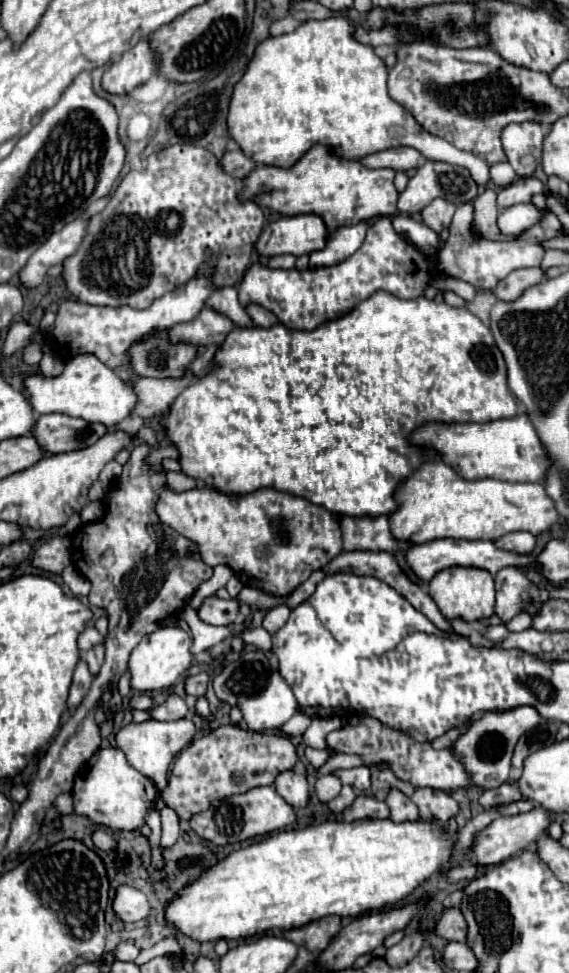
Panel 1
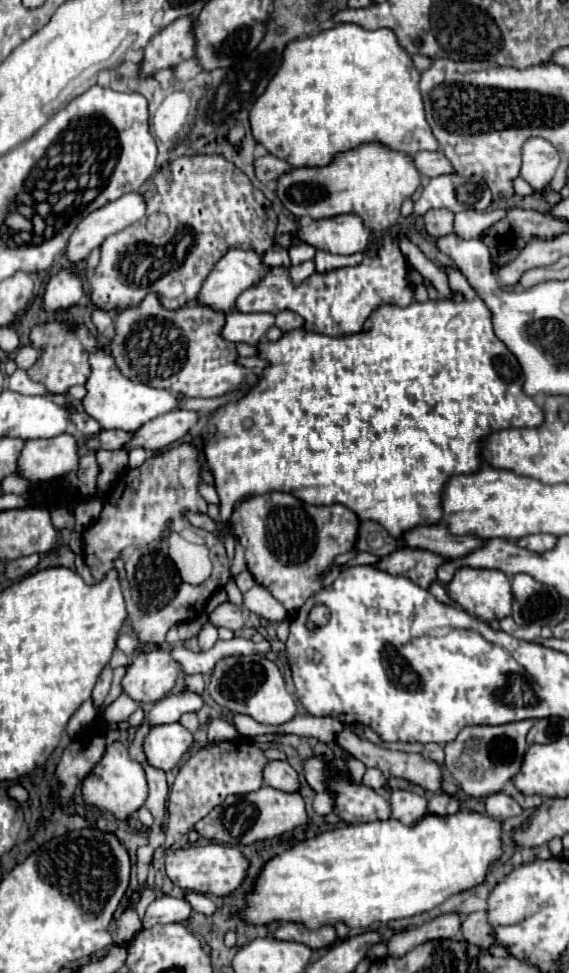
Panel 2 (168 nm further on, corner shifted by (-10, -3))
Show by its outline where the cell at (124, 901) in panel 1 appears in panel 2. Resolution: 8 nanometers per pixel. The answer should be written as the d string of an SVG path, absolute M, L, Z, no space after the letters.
M162 897L150 903L142 923L144 927L154 927L158 923L178 923L178 921L188 921L192 915L192 907L184 899L174 899L174 897Z

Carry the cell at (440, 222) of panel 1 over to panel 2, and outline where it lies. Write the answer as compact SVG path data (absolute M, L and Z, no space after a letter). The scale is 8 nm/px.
M430 209L424 213L424 229L430 237L444 237L452 233L454 213L448 209Z

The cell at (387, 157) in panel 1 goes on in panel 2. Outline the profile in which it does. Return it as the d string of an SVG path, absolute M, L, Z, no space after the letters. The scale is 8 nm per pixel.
M420 151L414 155L414 163L418 165L420 173L426 177L438 177L454 173L450 159L442 151Z

